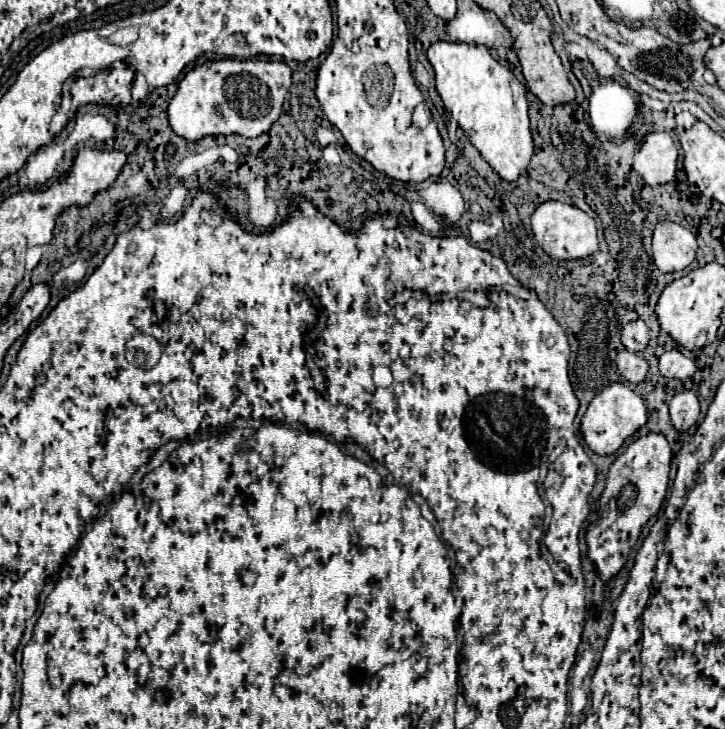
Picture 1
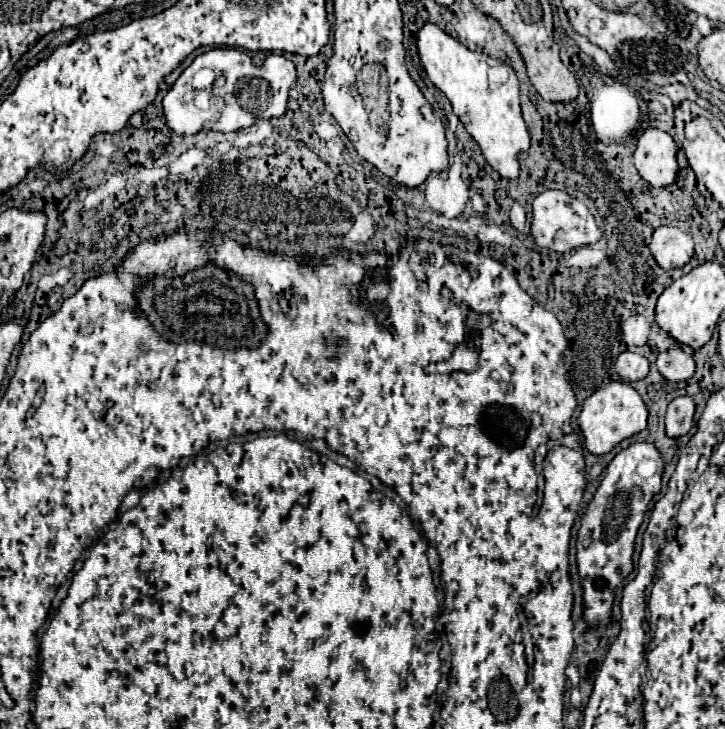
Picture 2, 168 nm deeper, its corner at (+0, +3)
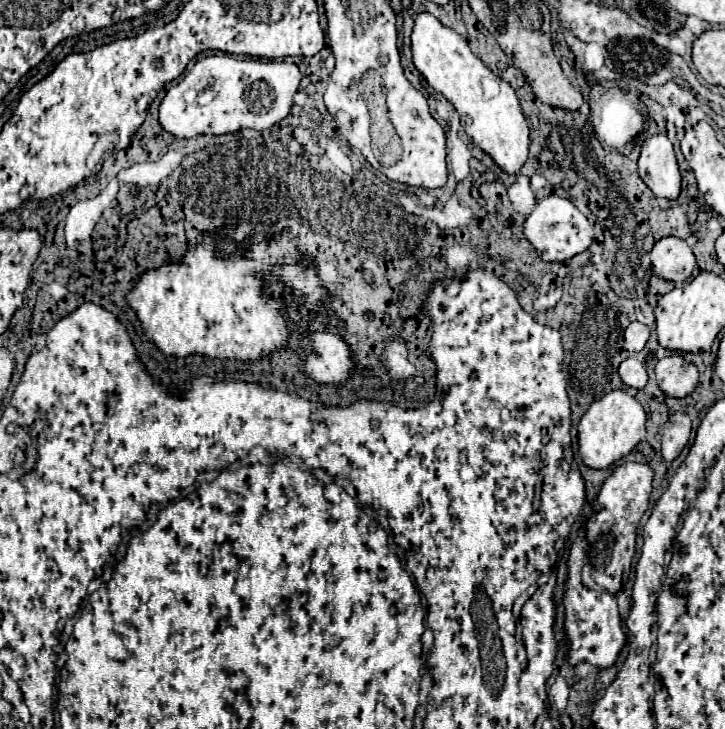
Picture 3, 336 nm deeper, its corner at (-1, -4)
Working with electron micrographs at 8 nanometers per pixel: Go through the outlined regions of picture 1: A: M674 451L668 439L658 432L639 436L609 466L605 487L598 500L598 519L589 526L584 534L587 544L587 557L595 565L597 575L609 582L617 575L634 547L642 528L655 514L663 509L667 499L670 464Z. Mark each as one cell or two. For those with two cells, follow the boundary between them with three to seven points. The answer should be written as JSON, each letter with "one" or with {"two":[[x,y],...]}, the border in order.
{"A":"one"}

